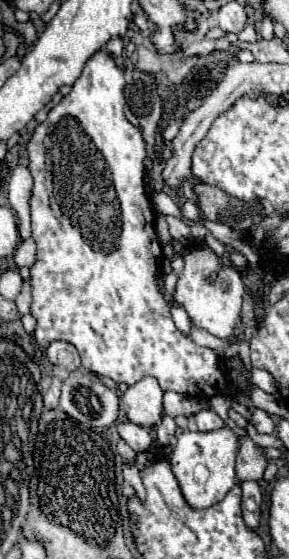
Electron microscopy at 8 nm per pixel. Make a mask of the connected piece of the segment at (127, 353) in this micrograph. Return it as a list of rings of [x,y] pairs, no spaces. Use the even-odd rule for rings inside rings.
[[[98,51],[86,65],[78,81],[74,83],[72,91],[48,113],[46,125],[44,125],[44,137],[40,137],[40,149],[44,149],[44,189],[48,189],[48,205],[40,205],[40,217],[36,217],[36,209],[32,209],[32,237],[38,245],[36,251],[36,263],[30,269],[30,285],[32,285],[32,309],[30,315],[36,319],[36,329],[34,329],[34,339],[40,347],[48,347],[54,341],[66,341],[72,343],[82,359],[82,367],[90,373],[110,377],[116,383],[126,383],[134,385],[142,377],[152,375],[158,379],[160,387],[164,391],[174,391],[182,393],[194,399],[212,399],[220,393],[224,393],[224,369],[220,357],[208,349],[200,347],[192,341],[192,337],[180,333],[174,325],[174,319],[170,315],[170,307],[164,301],[160,289],[158,289],[158,273],[162,265],[162,247],[154,229],[154,209],[152,203],[146,195],[144,189],[144,159],[146,159],[146,143],[142,139],[142,133],[138,127],[134,127],[126,115],[124,115],[124,73],[118,67],[118,63],[106,53]]]

